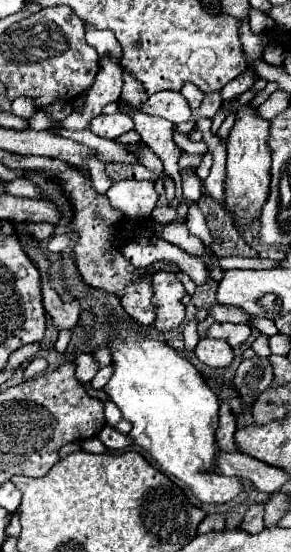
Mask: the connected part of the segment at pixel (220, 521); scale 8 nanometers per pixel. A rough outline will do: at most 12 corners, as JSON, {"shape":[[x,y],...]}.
{"shape":[[214,513],[198,525],[198,533],[222,531],[224,515]]}

